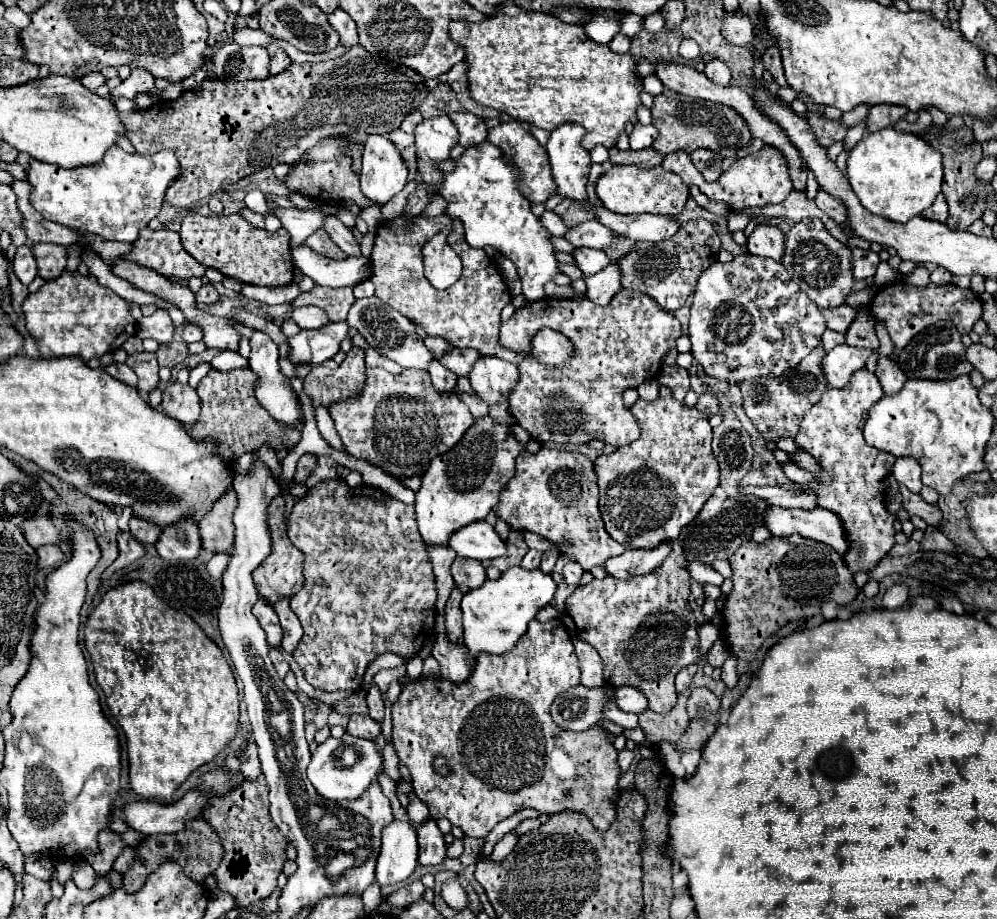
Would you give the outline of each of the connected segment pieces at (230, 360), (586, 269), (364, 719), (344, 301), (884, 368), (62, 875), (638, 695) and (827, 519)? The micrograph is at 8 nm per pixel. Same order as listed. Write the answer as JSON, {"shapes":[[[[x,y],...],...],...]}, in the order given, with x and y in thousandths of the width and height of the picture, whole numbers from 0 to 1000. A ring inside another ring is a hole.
{"shapes":[[[[222,382],[216,391],[216,402],[218,404],[234,404],[234,402],[240,402],[240,399],[248,399],[248,391],[244,391],[240,384],[236,382]]],[[[585,269],[585,271],[575,271],[575,282],[581,288],[581,293],[585,295],[585,299],[597,299],[599,295],[603,295],[605,291],[609,291],[613,284],[611,280],[601,273],[601,271],[593,271],[593,269]]],[[[354,778],[350,782],[350,791],[348,791],[350,800],[356,802],[364,802],[364,804],[378,804],[382,800],[382,789],[378,785],[374,785],[370,778]]],[[[314,312],[310,319],[302,319],[298,325],[292,328],[292,334],[304,334],[304,332],[316,332],[324,336],[330,345],[332,351],[338,347],[348,347],[350,334],[356,330],[354,312],[344,312],[344,314],[332,314],[332,312]]],[[[882,388],[880,393],[880,404],[878,404],[880,412],[884,415],[884,421],[888,425],[888,430],[898,430],[906,423],[910,410],[908,406],[902,402],[902,397],[898,393],[894,393],[892,388]]],[[[65,935],[65,937],[57,939],[57,956],[59,956],[61,961],[65,961],[65,959],[71,956],[71,948],[73,948],[73,937]]],[[[615,748],[615,758],[623,774],[637,776],[637,778],[649,774],[647,756],[637,748]]],[[[771,552],[767,558],[767,573],[773,578],[775,584],[791,584],[801,580],[809,587],[829,591],[838,595],[844,604],[850,600],[850,587],[842,563],[829,554],[785,554],[785,552]]]]}

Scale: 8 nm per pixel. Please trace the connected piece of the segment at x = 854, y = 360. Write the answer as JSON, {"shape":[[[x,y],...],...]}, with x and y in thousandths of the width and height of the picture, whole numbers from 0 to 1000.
{"shape":[[[840,375],[825,388],[825,408],[831,421],[848,421],[858,402],[866,402],[876,382],[854,375]]]}

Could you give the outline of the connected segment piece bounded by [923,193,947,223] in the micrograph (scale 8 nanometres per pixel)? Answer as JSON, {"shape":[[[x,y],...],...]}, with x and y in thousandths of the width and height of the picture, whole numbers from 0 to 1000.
{"shape":[[[942,210],[936,225],[930,227],[926,232],[928,238],[934,238],[934,240],[942,240],[942,243],[948,243],[950,240],[950,221],[948,221],[948,214]]]}

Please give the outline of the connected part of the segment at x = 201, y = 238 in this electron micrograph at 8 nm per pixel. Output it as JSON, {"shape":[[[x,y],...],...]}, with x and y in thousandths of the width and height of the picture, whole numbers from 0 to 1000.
{"shape":[[[190,232],[182,240],[182,264],[186,273],[198,282],[206,291],[214,291],[222,295],[226,301],[234,301],[238,306],[250,308],[250,310],[262,310],[262,312],[284,312],[294,308],[294,284],[290,277],[290,254],[286,249],[280,249],[276,254],[270,254],[266,249],[252,247],[242,234],[212,234],[205,236],[200,232]]]}

